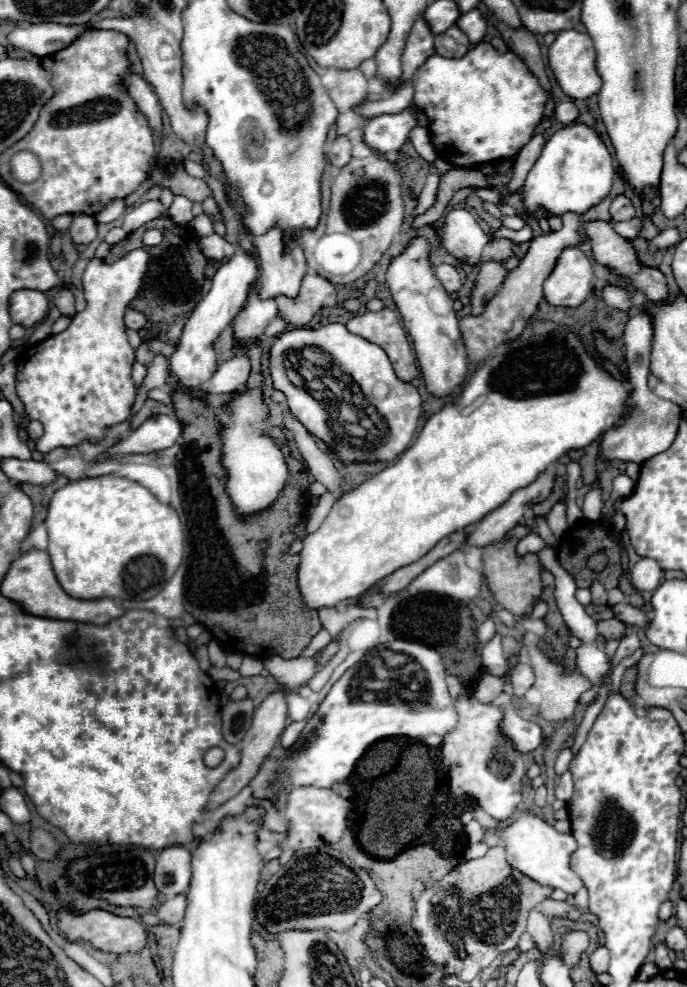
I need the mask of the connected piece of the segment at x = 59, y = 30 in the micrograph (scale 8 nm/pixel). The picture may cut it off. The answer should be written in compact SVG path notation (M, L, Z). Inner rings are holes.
M54 22L44 24L20 24L8 34L8 42L14 48L28 50L34 56L48 56L70 42L74 42L82 32L86 32L88 26L60 26Z

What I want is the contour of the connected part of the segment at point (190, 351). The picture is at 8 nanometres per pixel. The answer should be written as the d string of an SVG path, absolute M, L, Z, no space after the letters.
M238 248L236 254L218 268L216 278L212 278L210 292L188 314L186 324L182 328L182 336L178 340L178 346L174 348L174 352L168 358L168 370L180 382L180 386L190 388L190 390L202 388L204 382L216 372L218 364L216 364L214 342L218 340L218 336L226 330L226 326L234 320L234 316L244 306L250 284L254 284L256 278L258 278L258 260L248 256L242 248Z

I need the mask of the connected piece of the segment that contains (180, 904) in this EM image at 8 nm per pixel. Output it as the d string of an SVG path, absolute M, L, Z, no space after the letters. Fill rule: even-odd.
M176 894L176 898L168 898L158 910L158 918L162 918L168 924L174 924L176 920L184 918L184 910L186 910L186 894Z

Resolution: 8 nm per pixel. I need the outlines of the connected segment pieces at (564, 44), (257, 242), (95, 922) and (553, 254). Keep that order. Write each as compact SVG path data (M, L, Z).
M560 30L556 34L556 40L552 42L552 46L548 48L548 60L550 60L550 68L562 88L564 94L568 94L570 98L576 100L586 100L590 96L594 96L600 86L602 80L594 68L596 62L596 52L594 52L594 44L592 38L586 32L578 32L578 30Z
M276 228L252 238L252 244L260 256L260 298L296 298L308 268L298 242L292 242L290 252L284 254L284 232Z
M60 908L56 914L56 926L62 930L62 934L66 936L68 942L84 940L94 950L100 950L100 952L126 954L126 952L140 952L146 946L146 930L138 918L116 916L116 914L102 910L102 908L94 908L84 914L72 914L66 908Z
M616 176L614 180L614 186L612 186L612 192L606 196L606 200L602 200L598 206L590 208L588 212L584 214L576 214L576 212L566 212L562 216L564 220L564 226L556 232L550 232L550 234L544 234L544 236L536 236L530 240L530 248L522 260L522 264L512 270L504 284L500 286L498 294L488 302L486 310L480 314L480 316L464 316L464 318L458 318L458 324L460 324L460 332L462 332L462 340L464 340L464 346L466 346L466 352L468 352L468 360L478 364L482 360L486 360L488 356L494 354L494 350L504 344L506 340L512 340L516 338L522 330L524 330L524 324L526 320L538 310L538 304L542 300L542 284L544 280L548 278L548 274L554 270L556 266L556 258L562 254L562 250L566 250L568 246L580 246L582 242L586 242L586 234L582 230L582 224L584 222L594 222L594 220L604 220L604 222L612 222L612 216L610 216L610 202L618 196L618 194L624 194L624 182L620 176Z

